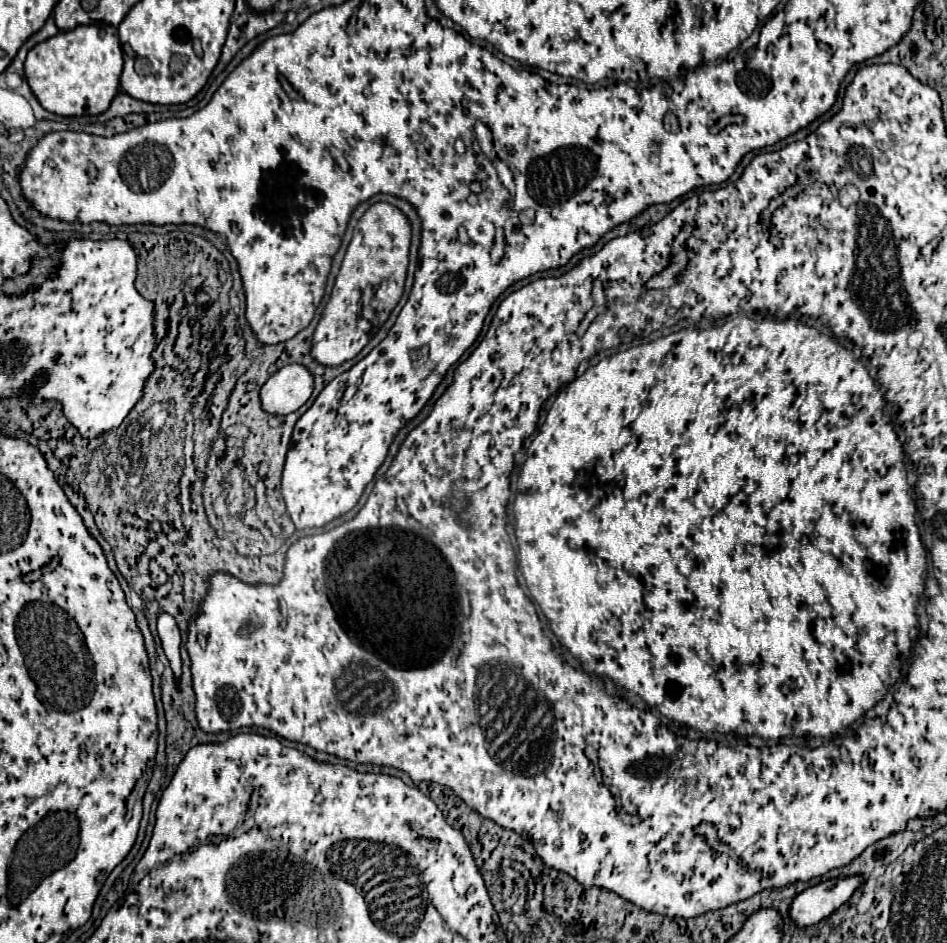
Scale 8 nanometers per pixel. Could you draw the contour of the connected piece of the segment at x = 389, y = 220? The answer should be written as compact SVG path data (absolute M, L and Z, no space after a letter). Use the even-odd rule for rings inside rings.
M381 201L365 211L353 231L353 239L345 253L341 271L335 279L331 299L325 305L313 335L311 353L315 361L327 367L341 365L343 361L353 359L369 343L369 337L379 322L377 317L385 321L385 317L395 309L403 295L409 265L409 247L411 223L401 209ZM367 285L375 285L375 297L373 287ZM372 299L375 312L371 307ZM381 313L385 313L385 317L381 317Z

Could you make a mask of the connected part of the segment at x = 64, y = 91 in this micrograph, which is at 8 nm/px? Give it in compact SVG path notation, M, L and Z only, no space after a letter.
M109 23L79 25L71 31L37 43L25 59L25 79L39 103L57 115L79 117L97 115L109 107L119 93L119 77L123 69L123 51L117 29Z

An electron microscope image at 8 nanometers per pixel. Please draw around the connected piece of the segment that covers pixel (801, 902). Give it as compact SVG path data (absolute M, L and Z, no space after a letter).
M849 875L817 883L799 893L791 905L791 917L797 925L815 925L839 909L865 883L863 875Z

